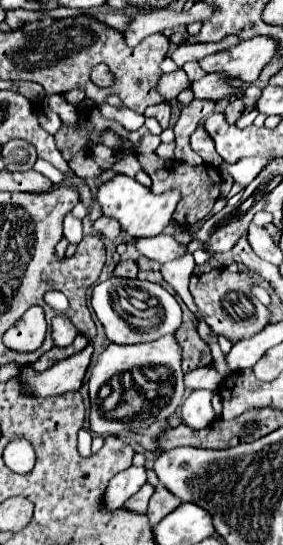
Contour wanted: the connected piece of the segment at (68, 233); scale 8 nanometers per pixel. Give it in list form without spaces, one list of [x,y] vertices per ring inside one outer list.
[[[69,212],[69,214],[65,216],[65,220],[63,220],[63,234],[65,234],[65,238],[67,238],[71,244],[81,242],[81,238],[83,238],[81,220],[77,220],[71,212]]]

